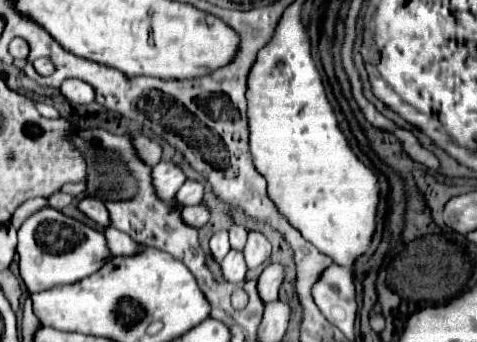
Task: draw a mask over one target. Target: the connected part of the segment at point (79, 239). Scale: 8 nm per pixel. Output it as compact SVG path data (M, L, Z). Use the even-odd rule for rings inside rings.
M41 208L27 216L17 230L17 238L19 274L31 294L49 290L53 286L75 284L97 272L111 258L101 232L69 216L63 216L59 210L53 208Z

